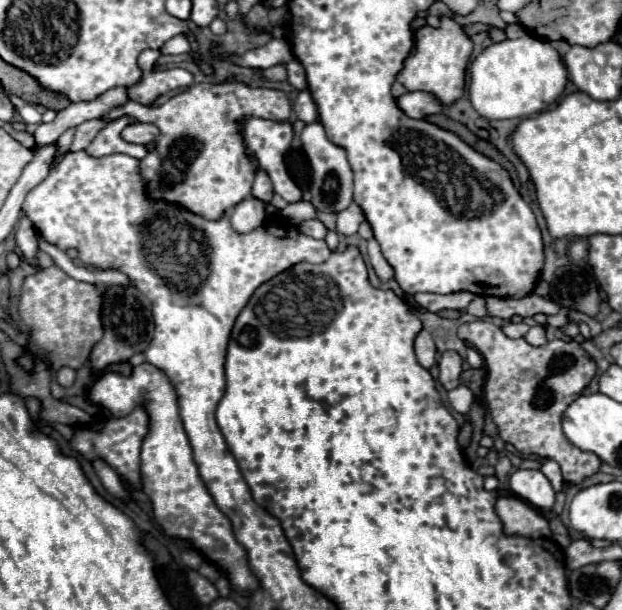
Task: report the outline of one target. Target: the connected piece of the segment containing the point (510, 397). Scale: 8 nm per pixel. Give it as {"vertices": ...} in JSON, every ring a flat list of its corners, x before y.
{"vertices":[[476,296,466,312,476,316,478,322,462,324,458,336,464,342,470,342,486,362,484,400,494,424,498,426,500,438,512,444,520,454,534,454,558,462,564,482,568,484,582,484,586,478,592,478,600,470,598,456,574,448,566,436,562,436,560,418,568,404,572,404,592,380,596,372,594,360,574,340,552,340,534,348,524,338,508,338,500,326,486,320,482,296]]}

